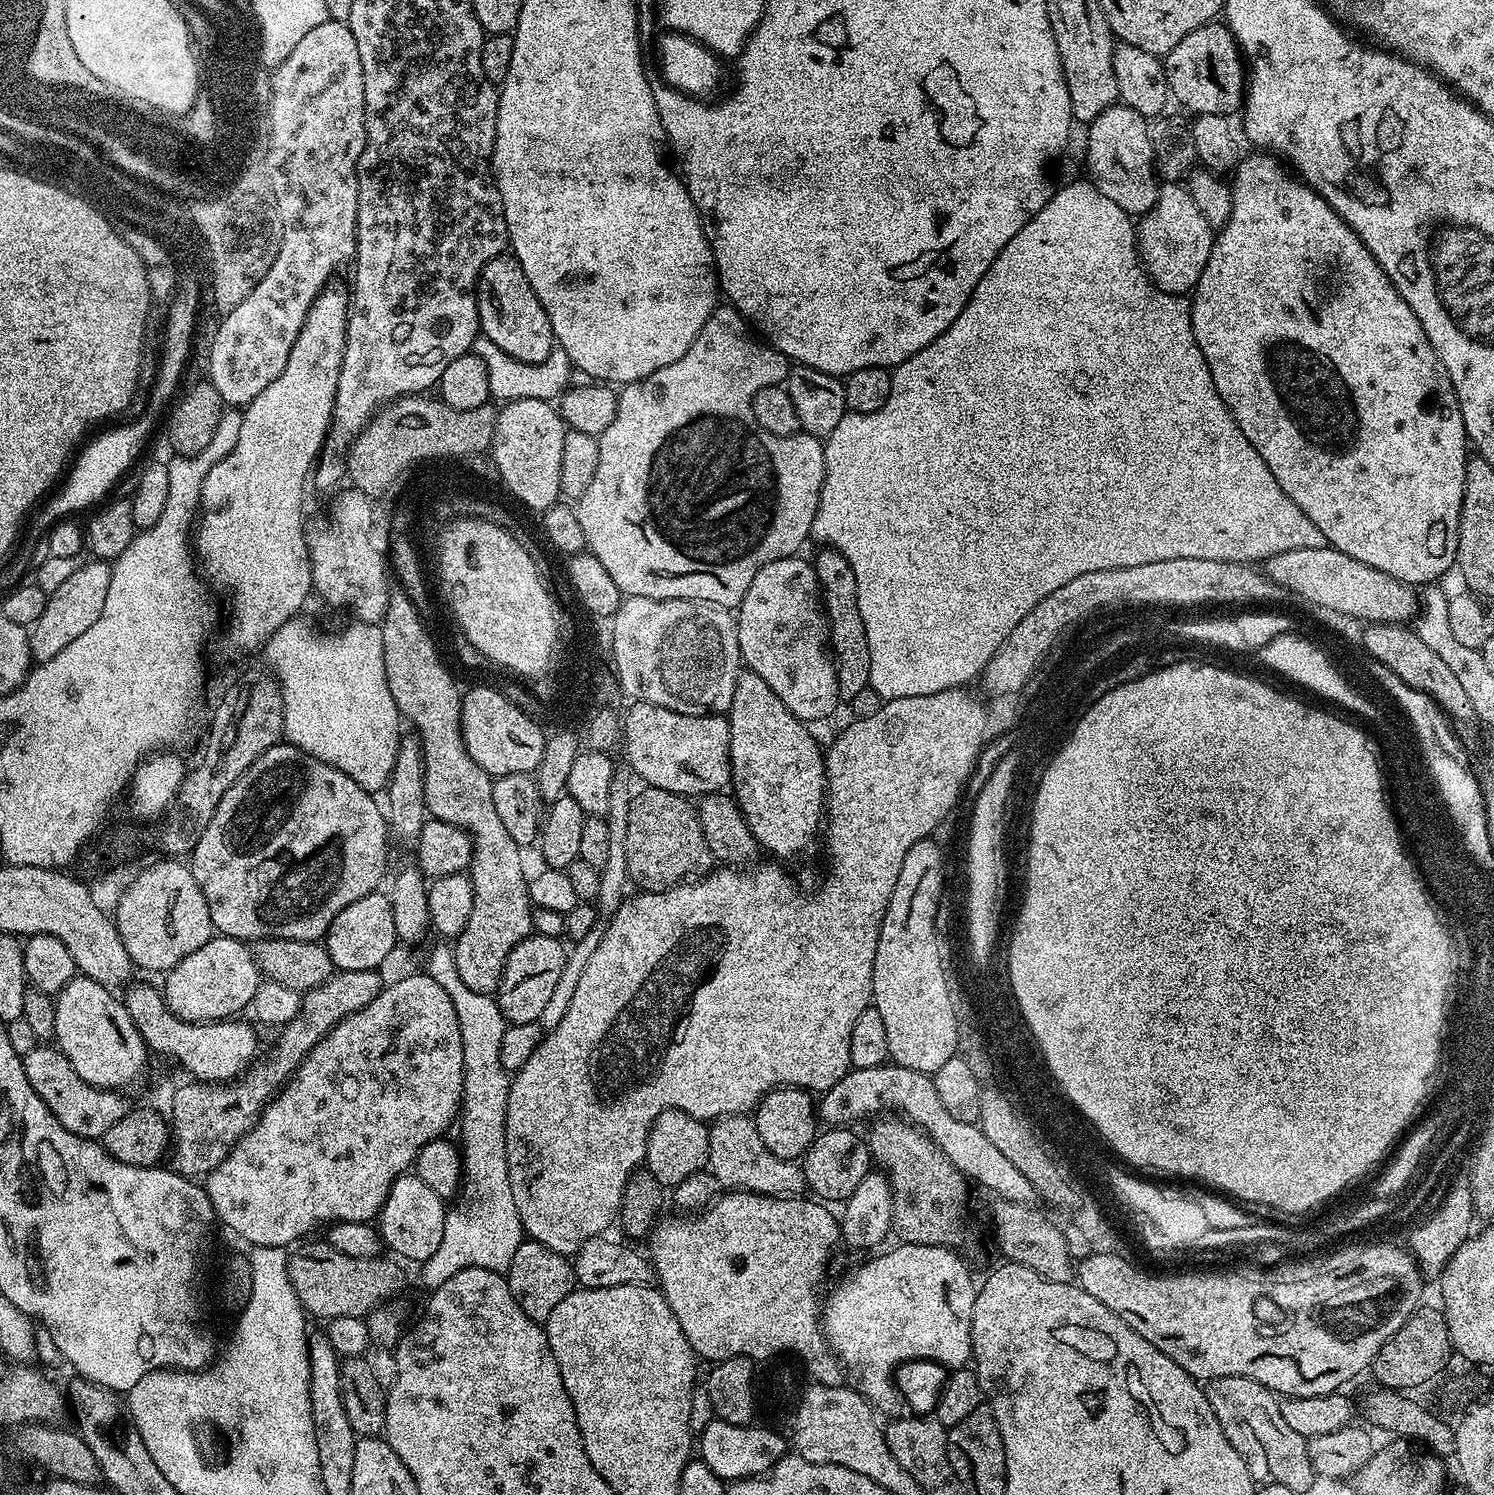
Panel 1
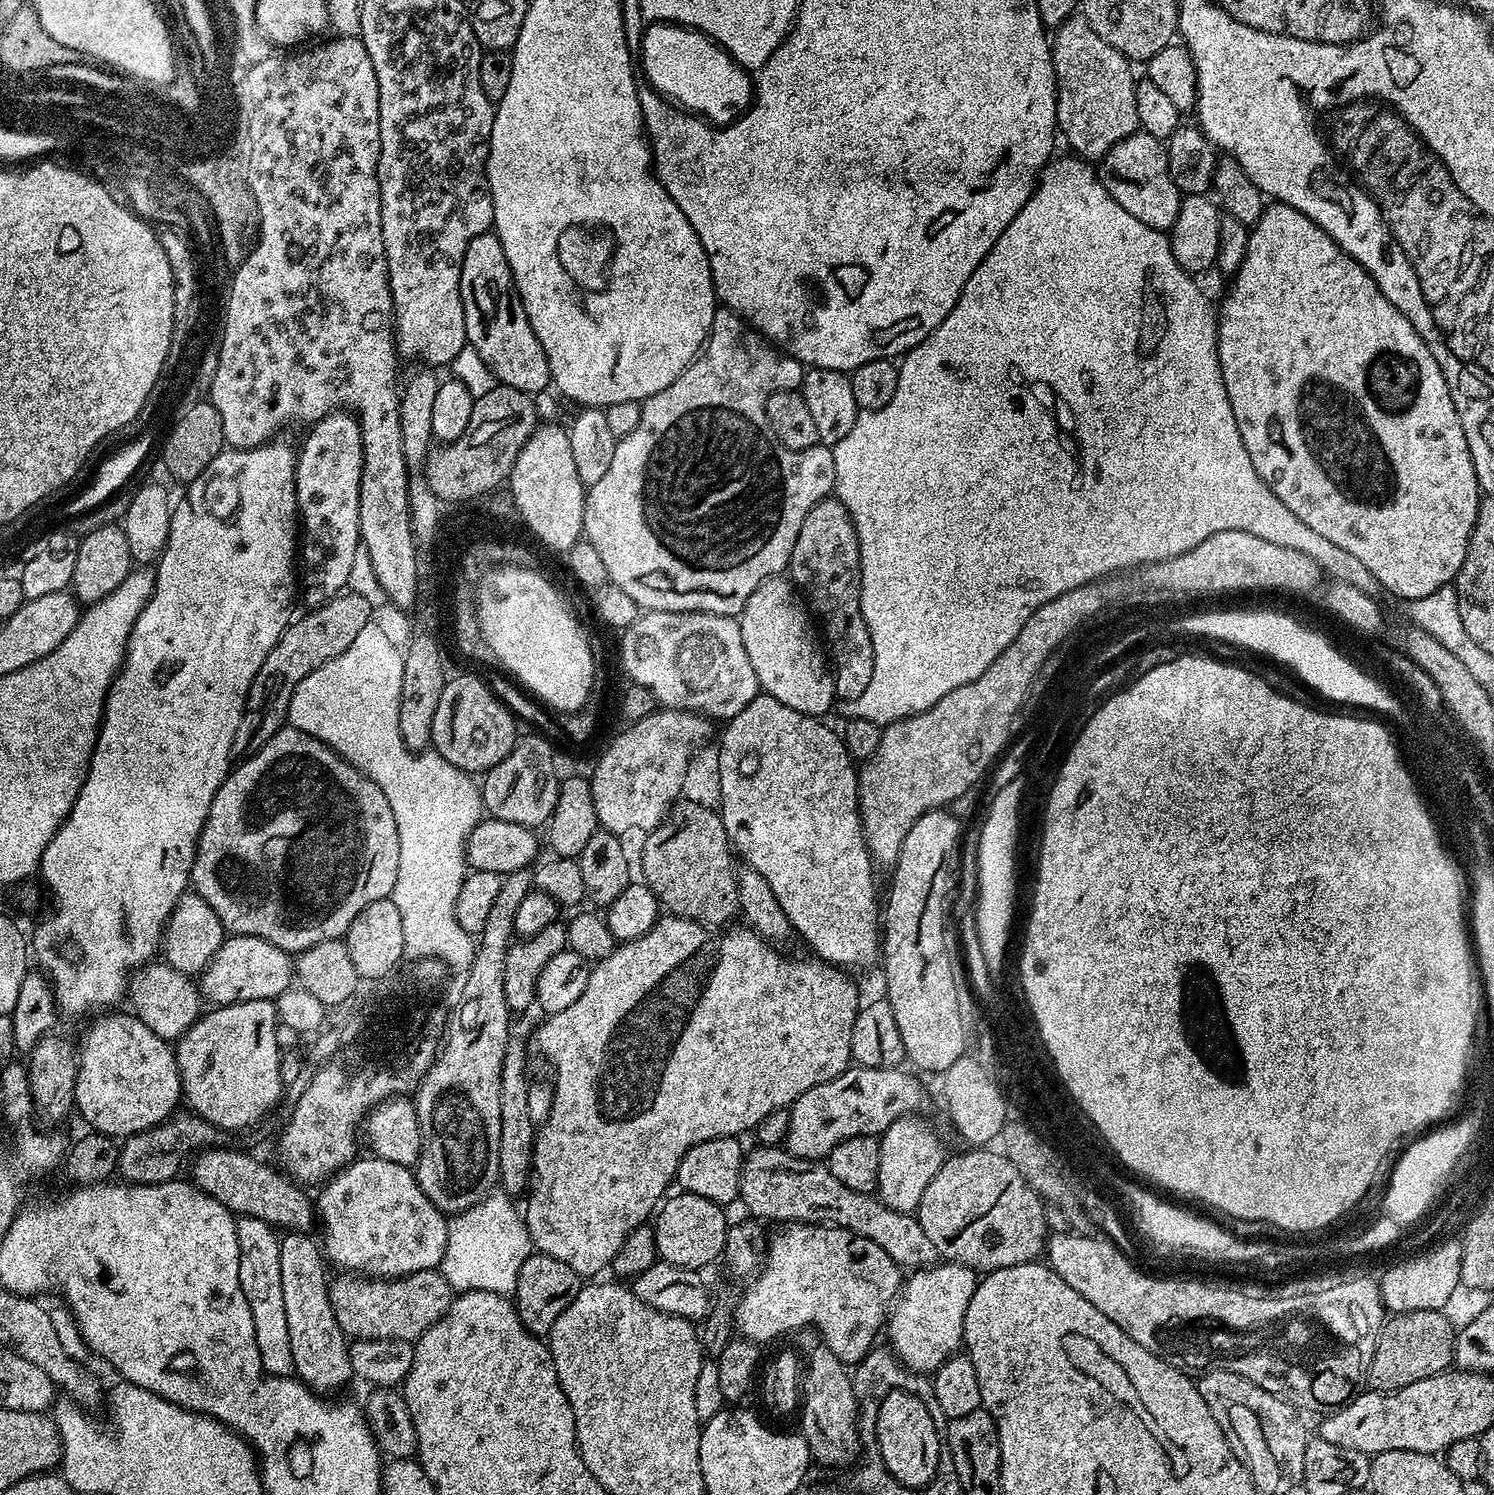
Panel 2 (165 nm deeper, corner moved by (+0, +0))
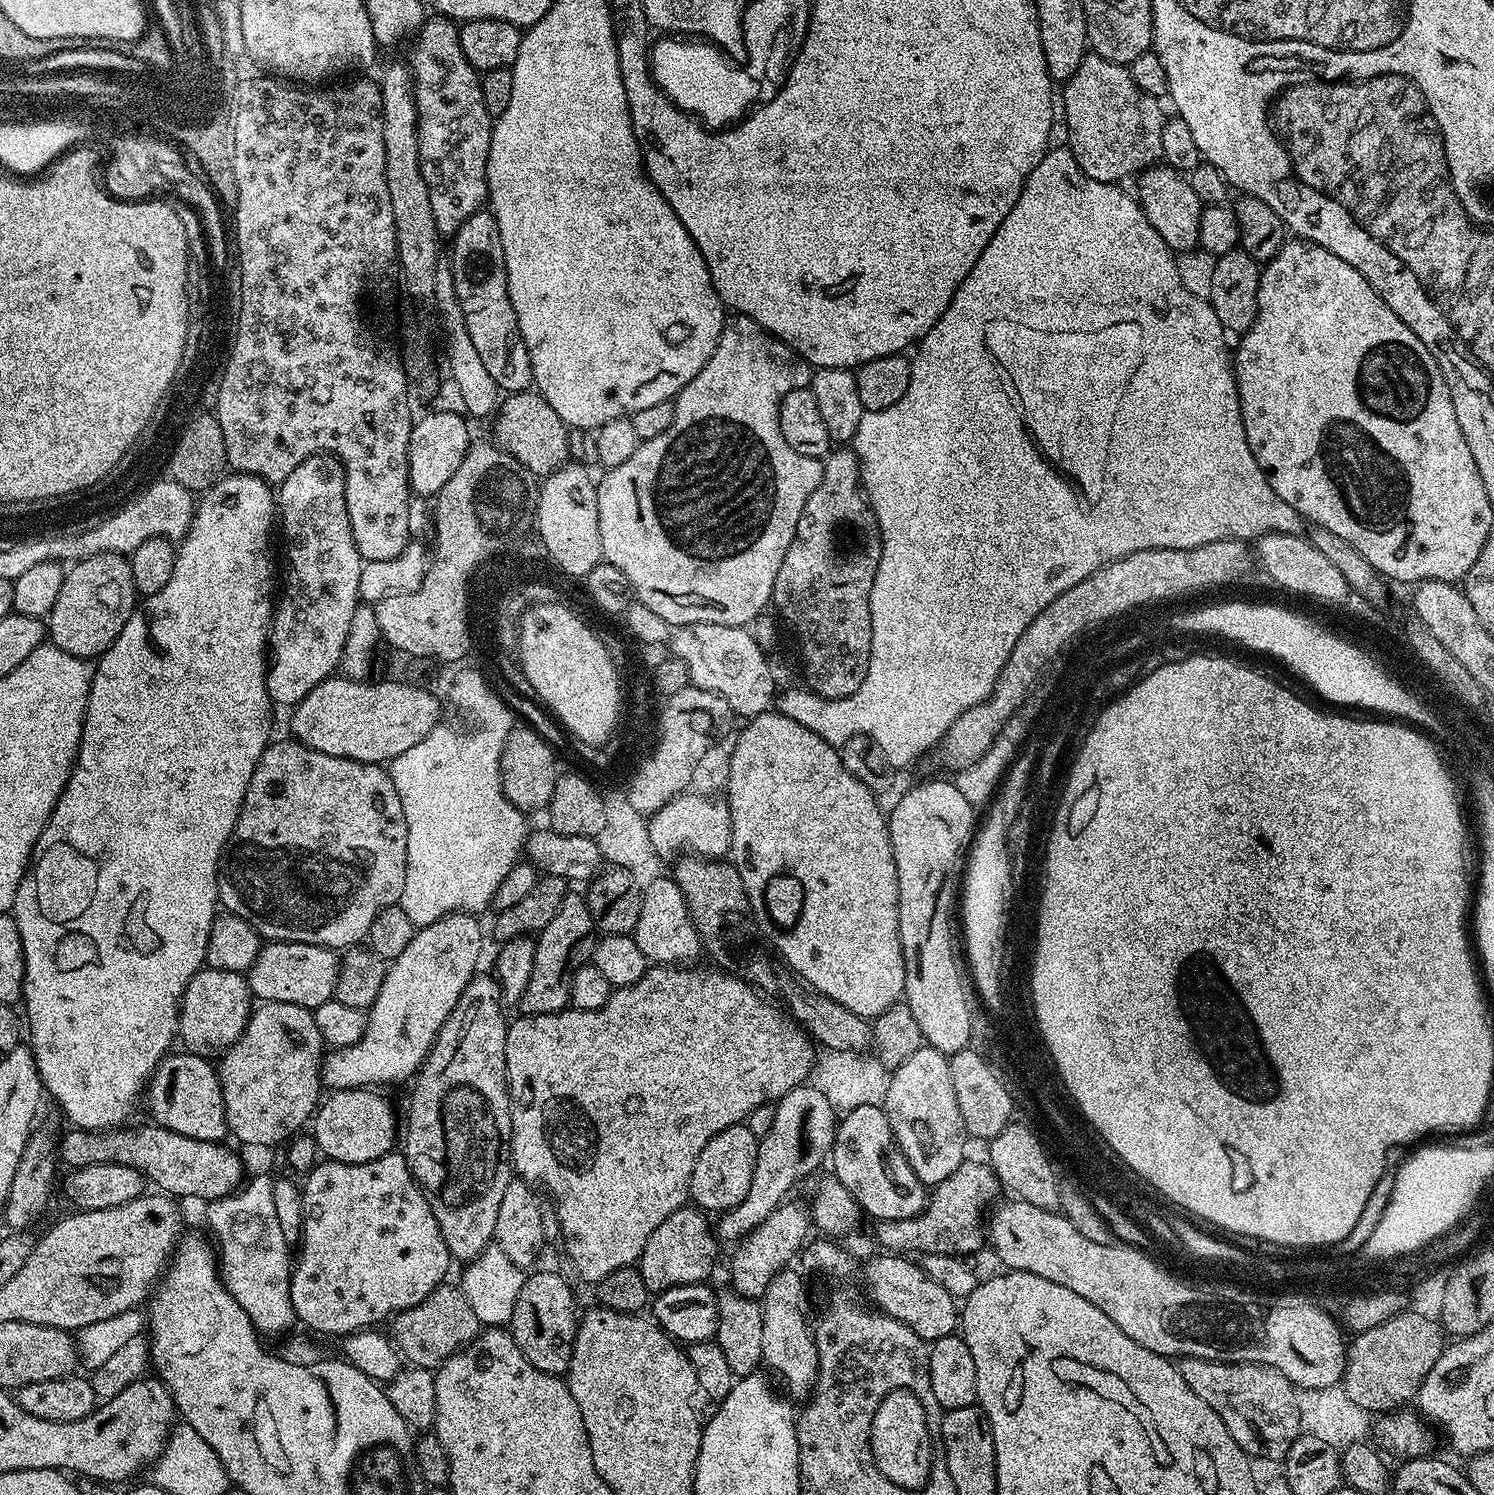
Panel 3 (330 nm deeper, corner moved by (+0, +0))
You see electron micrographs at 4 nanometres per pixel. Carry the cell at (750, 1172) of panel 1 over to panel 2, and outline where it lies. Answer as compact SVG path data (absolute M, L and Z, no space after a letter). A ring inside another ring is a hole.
M756 1146L753 1152L745 1155L738 1200L761 1221L780 1220L848 1228L882 1246L892 1261L904 1270L927 1268L938 1260L934 1242L926 1238L926 1230L922 1230L915 1215L888 1209L875 1195L842 1186L842 1182L830 1174L827 1163L803 1160L780 1146Z

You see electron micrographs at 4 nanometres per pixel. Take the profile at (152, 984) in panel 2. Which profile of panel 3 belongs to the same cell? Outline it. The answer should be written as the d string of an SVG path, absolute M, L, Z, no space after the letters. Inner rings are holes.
M203 967L190 978L180 1006L178 1040L187 1051L205 1058L223 1054L242 1034L252 1015L254 997L241 973Z

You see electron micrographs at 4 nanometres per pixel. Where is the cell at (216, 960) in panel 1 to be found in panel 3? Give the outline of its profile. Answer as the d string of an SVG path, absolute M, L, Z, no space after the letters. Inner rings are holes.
M278 940L261 947L258 958L246 973L246 979L248 989L257 1001L290 1002L314 1010L322 1006L322 1002L335 997L339 969L340 956L333 949Z

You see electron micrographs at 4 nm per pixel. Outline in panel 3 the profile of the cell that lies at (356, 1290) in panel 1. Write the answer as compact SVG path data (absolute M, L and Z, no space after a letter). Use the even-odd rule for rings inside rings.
M445 1282L437 1286L425 1300L418 1302L418 1306L410 1306L406 1310L397 1312L395 1316L391 1317L391 1324L390 1339L396 1345L399 1355L409 1365L429 1370L435 1370L441 1364L445 1364L455 1352L460 1351L465 1344L472 1343L482 1331L480 1320L474 1314L474 1310L470 1310L470 1302L466 1302L466 1294L460 1287L455 1283L451 1284L451 1282Z

